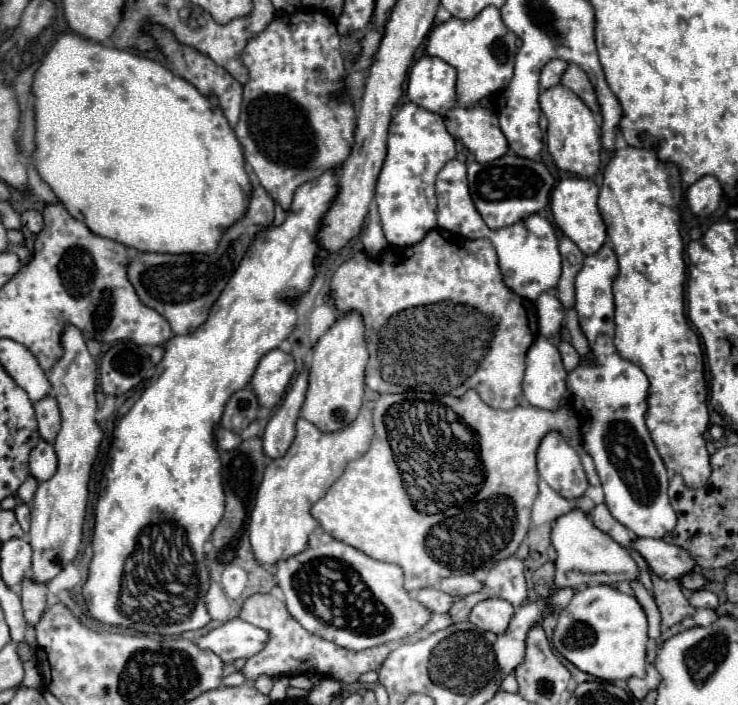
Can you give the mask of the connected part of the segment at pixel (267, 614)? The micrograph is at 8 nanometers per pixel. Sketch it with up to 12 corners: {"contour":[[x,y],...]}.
{"contour":[[272,594],[238,618],[268,632],[240,670],[248,682],[316,674],[352,684],[378,670],[390,644],[340,648],[306,632]]}

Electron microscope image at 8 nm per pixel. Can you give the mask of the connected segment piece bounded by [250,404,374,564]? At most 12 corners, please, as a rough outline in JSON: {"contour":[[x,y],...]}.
{"contour":[[368,404],[322,432],[304,418],[250,516],[260,564],[308,548],[310,506],[368,452]]}

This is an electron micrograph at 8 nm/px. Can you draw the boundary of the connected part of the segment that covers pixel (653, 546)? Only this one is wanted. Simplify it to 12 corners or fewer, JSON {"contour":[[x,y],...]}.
{"contour":[[636,538],[652,572],[678,580],[696,568],[684,548],[664,540]]}

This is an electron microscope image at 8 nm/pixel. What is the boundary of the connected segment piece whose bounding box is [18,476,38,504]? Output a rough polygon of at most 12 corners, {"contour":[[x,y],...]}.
{"contour":[[30,478],[20,486],[18,496],[22,502],[34,498],[38,482]]}

